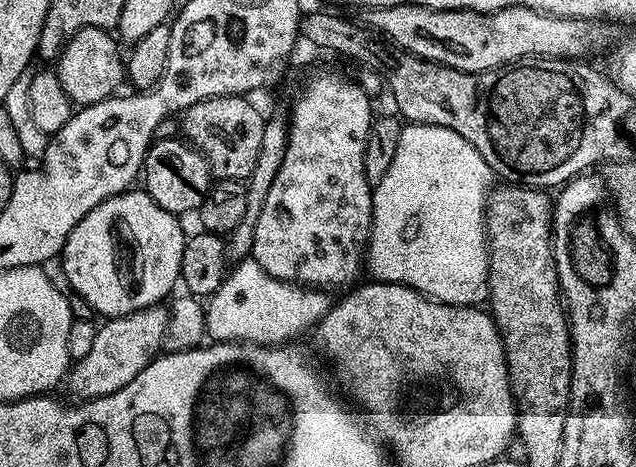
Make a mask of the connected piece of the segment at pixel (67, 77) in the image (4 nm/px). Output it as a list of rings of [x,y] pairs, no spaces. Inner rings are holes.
[[[84,27],[65,42],[55,70],[63,91],[72,103],[90,107],[93,103],[116,96],[122,90],[121,82],[124,84],[127,79],[127,59],[123,51],[121,55],[116,42],[118,40],[104,27]]]

